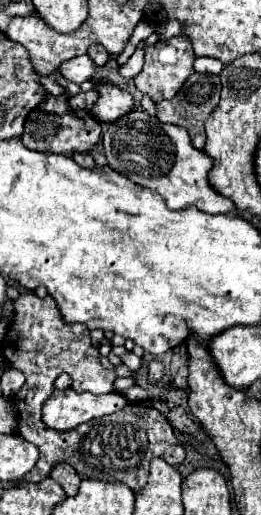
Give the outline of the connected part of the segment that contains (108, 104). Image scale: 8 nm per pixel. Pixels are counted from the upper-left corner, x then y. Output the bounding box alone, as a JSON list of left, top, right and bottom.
[92,80,134,122]

